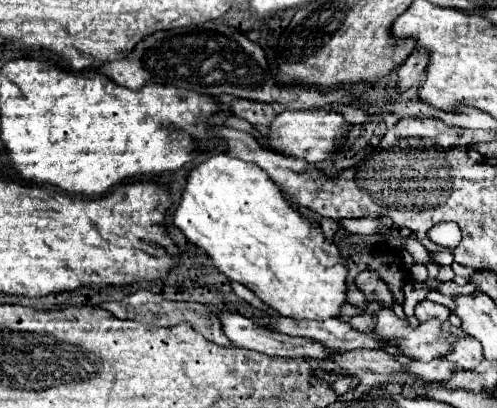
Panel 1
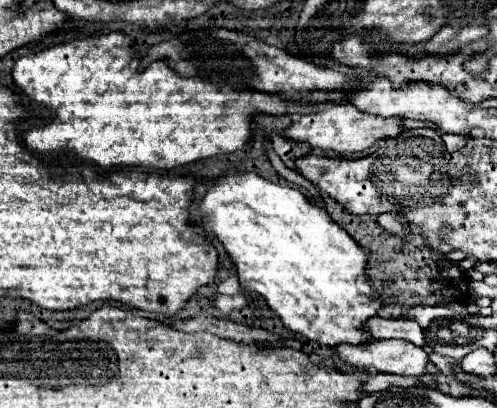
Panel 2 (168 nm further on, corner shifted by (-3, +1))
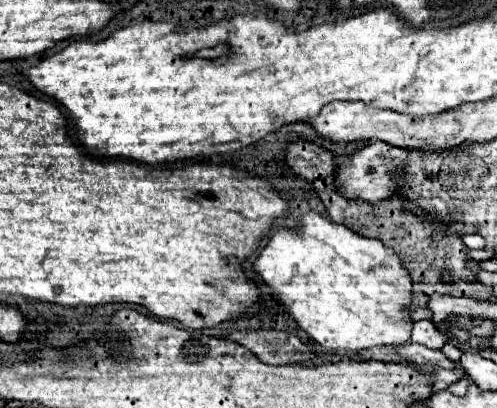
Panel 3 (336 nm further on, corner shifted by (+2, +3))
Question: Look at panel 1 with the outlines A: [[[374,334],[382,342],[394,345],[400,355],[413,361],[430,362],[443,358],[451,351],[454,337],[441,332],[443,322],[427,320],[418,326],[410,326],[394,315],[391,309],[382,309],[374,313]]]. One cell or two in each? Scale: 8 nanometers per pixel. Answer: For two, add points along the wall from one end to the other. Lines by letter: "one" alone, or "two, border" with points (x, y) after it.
A: one

